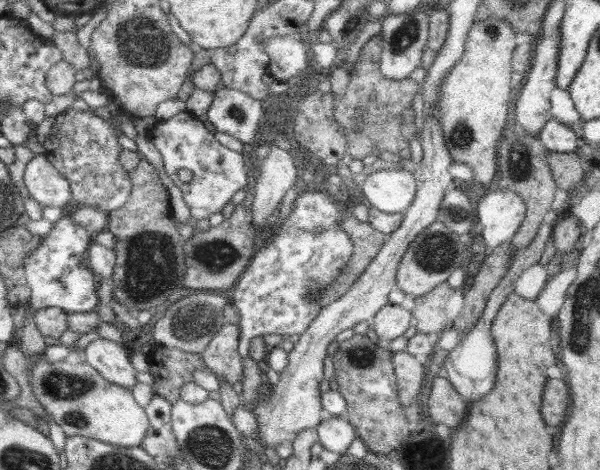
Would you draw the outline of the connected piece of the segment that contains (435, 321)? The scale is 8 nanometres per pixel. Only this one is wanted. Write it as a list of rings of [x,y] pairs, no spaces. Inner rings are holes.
[[[444,282],[415,299],[411,314],[417,333],[424,332],[430,335],[443,331],[446,327],[446,302],[455,290]]]

